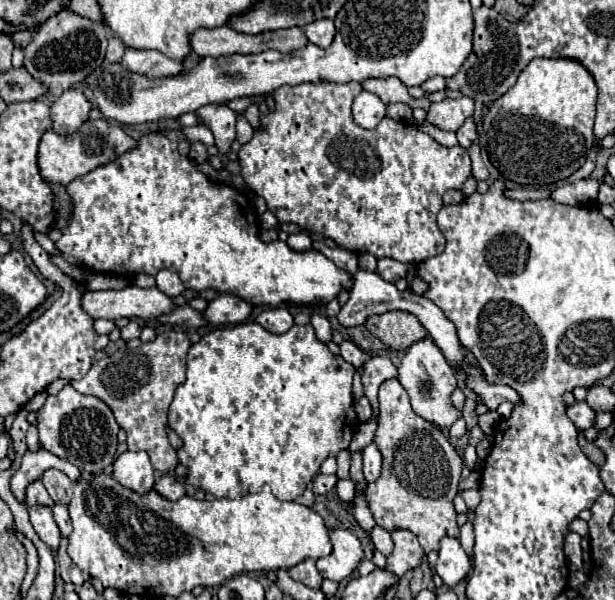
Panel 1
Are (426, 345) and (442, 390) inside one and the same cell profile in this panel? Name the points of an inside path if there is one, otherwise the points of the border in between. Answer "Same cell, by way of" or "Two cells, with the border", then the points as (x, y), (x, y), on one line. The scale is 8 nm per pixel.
Same cell, by way of (431, 371)

